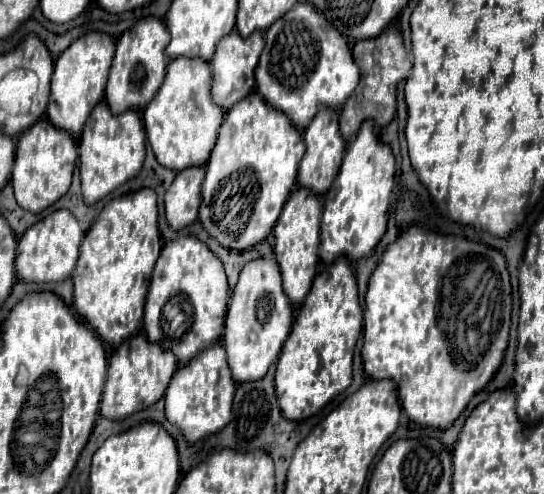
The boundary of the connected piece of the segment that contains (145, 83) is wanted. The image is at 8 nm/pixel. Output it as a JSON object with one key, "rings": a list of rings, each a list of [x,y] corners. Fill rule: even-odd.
{"rings":[[[152,16],[142,18],[138,24],[134,24],[118,38],[116,56],[106,86],[106,104],[110,106],[114,116],[136,108],[146,108],[152,102],[152,98],[164,82],[164,72],[170,62],[164,54],[166,42],[170,42],[170,32],[166,30],[162,20]]]}

